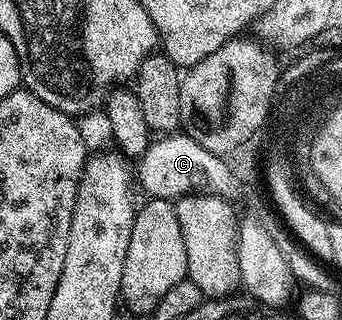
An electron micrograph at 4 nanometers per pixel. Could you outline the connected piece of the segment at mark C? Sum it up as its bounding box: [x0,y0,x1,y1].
[136,132,234,200]

